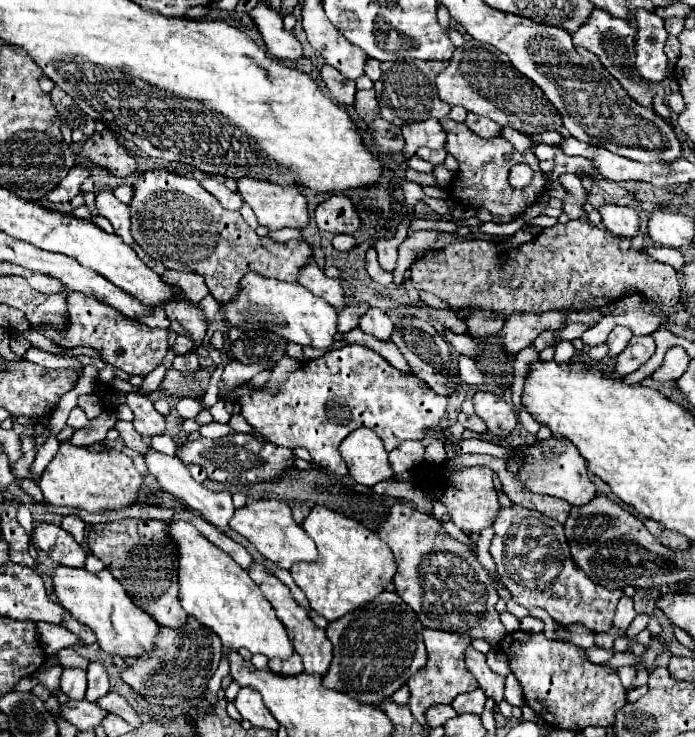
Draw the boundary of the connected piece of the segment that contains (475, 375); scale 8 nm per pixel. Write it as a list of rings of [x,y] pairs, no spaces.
[[[465,355],[459,356],[458,371],[461,381],[467,384],[482,384],[486,380],[486,376],[478,370],[475,360]]]

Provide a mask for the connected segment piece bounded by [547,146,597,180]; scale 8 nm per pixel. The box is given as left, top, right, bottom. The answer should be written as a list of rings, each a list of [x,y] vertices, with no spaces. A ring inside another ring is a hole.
[[[553,146],[553,150],[555,150],[555,168],[553,172],[547,174],[549,180],[555,180],[559,174],[577,172],[577,170],[585,170],[587,174],[597,174],[597,168],[593,168],[591,160],[585,160],[583,156],[569,156],[561,152],[561,146]]]

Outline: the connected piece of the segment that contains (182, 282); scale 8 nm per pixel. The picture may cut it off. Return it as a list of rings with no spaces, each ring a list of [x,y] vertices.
[[[167,270],[167,272],[163,274],[163,280],[165,280],[165,282],[171,282],[171,284],[177,284],[177,286],[187,294],[187,298],[189,298],[191,302],[195,302],[195,304],[199,304],[199,302],[209,294],[209,290],[207,290],[205,282],[201,280],[201,276],[191,274],[191,272],[187,274],[187,272]]]

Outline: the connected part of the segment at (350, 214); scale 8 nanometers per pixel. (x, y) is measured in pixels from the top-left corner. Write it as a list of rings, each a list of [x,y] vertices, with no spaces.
[[[337,194],[327,198],[315,208],[315,220],[319,230],[331,234],[355,234],[361,228],[361,218],[351,198]]]

